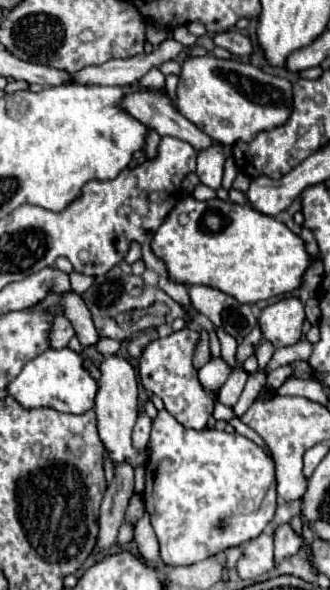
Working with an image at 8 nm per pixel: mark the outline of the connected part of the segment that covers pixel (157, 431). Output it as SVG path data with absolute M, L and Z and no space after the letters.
M160 410L156 420L154 420L154 424L152 424L148 450L150 450L150 456L148 456L148 462L146 462L146 488L144 488L142 500L144 500L146 512L150 514L150 524L152 524L154 532L156 532L158 544L160 544L160 558L162 558L162 562L166 566L190 566L190 564L196 564L196 562L206 560L210 556L216 556L218 552L222 552L226 548L242 546L242 544L250 542L252 538L260 536L264 532L264 528L268 526L268 522L274 518L274 510L276 510L276 470L274 470L274 460L270 456L266 456L266 452L260 446L256 446L250 438L246 438L242 434L236 434L236 432L234 434L220 432L220 430L214 430L214 428L196 432L196 430L184 428L166 410Z

